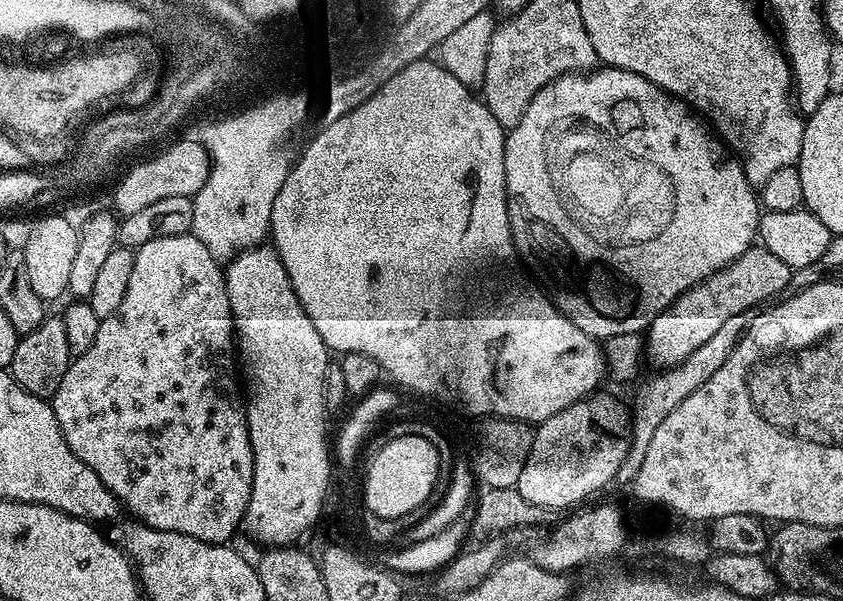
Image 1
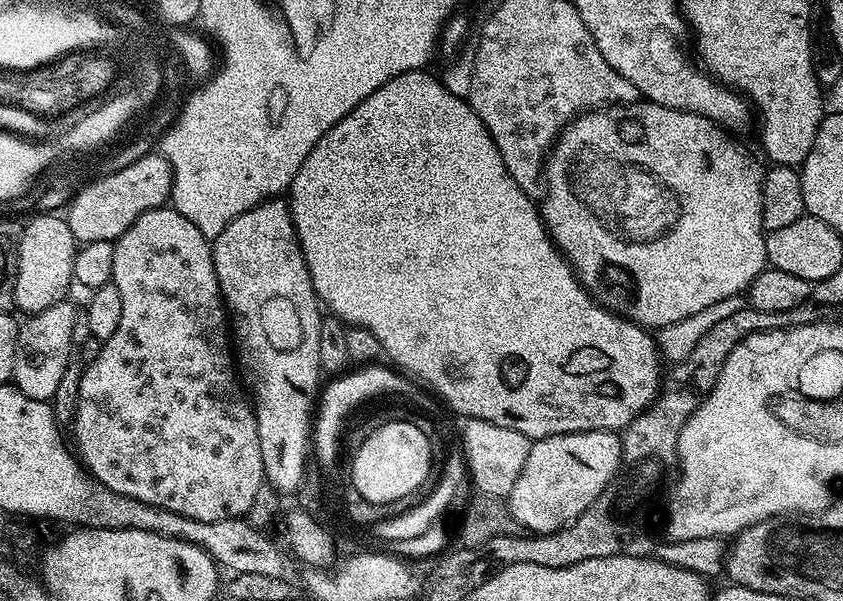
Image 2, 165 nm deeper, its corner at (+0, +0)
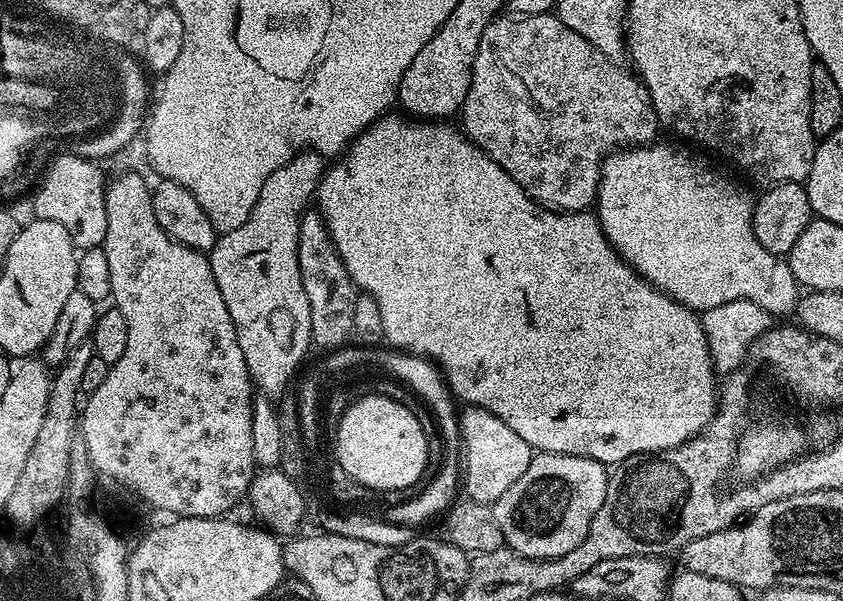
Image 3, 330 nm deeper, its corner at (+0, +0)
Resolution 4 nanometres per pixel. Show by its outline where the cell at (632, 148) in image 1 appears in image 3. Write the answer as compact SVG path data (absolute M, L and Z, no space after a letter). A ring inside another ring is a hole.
M653 142L643 146L633 146L622 148L607 156L600 169L600 185L596 191L596 203L594 205L595 215L600 221L602 230L606 238L612 243L613 250L627 262L643 280L649 280L658 290L662 290L670 298L674 298L680 304L685 304L697 314L703 314L714 306L722 306L726 302L735 300L749 300L762 310L766 310L773 318L780 316L791 317L795 313L796 305L800 303L802 289L800 283L794 278L787 262L781 262L777 257L770 255L762 242L754 238L754 226L752 225L752 209L754 207L753 197L748 197L738 185L732 180L727 180L720 172L715 172L712 168L707 168L700 160L695 160L688 152L683 152L680 148L675 148L672 144L660 144Z

